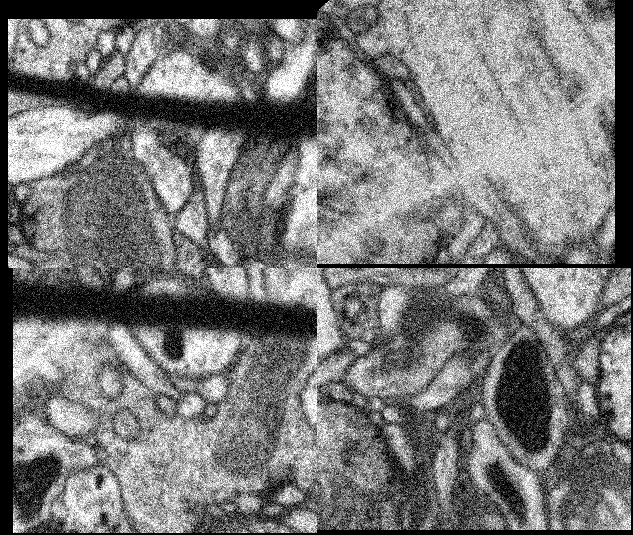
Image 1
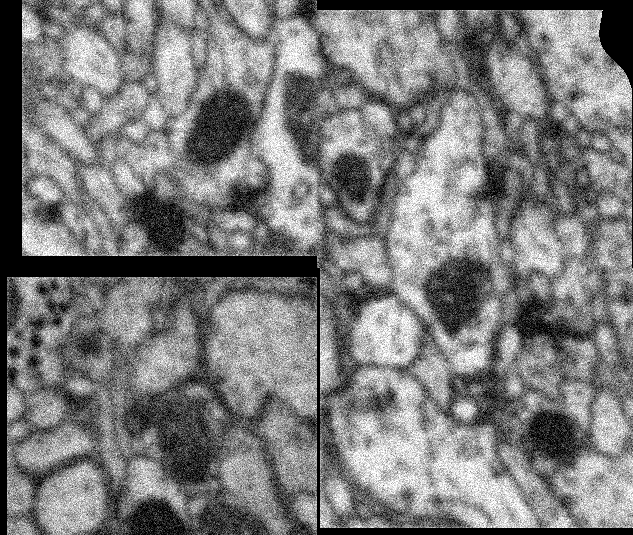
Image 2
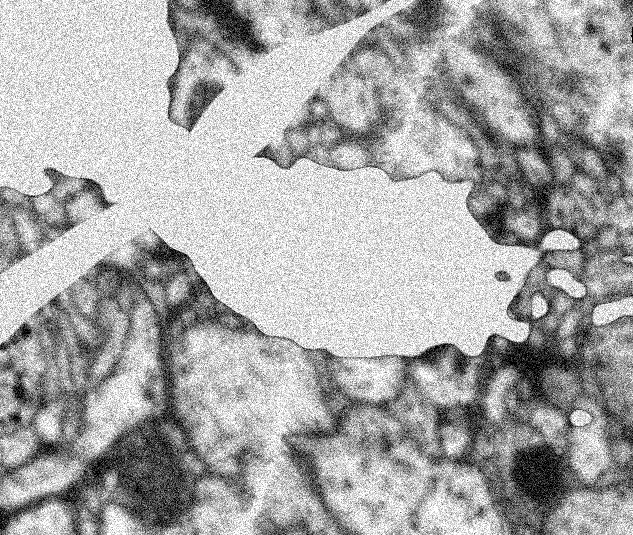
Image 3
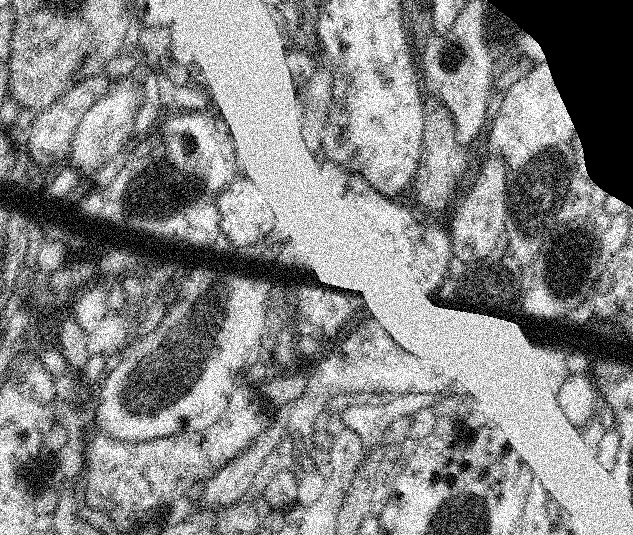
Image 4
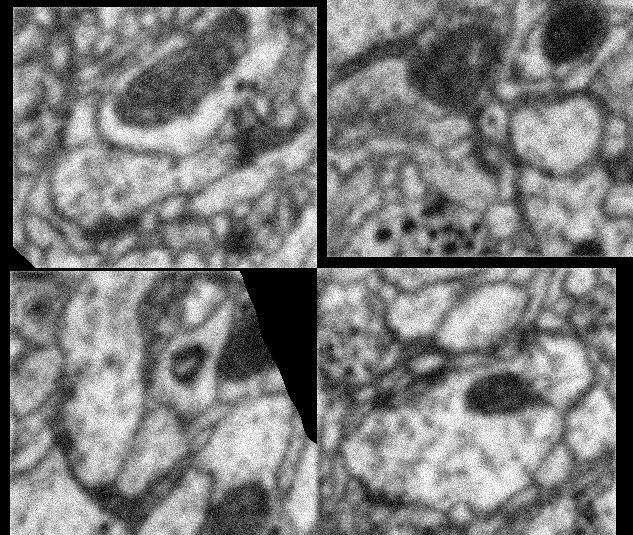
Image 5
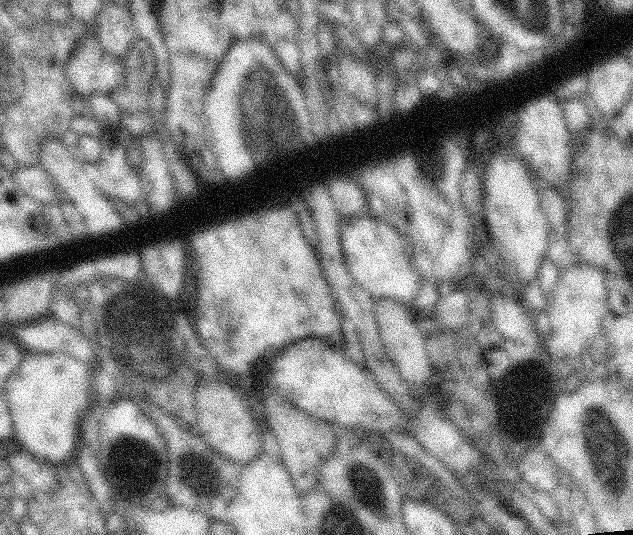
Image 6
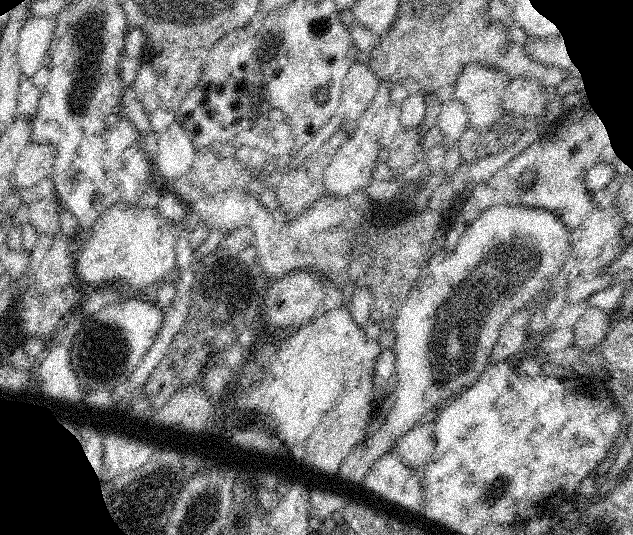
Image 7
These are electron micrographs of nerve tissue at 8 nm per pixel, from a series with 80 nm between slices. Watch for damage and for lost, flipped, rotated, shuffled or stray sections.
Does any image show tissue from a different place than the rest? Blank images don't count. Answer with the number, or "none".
1

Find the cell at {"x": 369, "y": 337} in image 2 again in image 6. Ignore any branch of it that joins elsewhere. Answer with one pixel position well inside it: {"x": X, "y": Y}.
{"x": 381, "y": 260}

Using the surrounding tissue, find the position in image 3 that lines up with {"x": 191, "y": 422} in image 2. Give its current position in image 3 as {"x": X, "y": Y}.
{"x": 155, "y": 463}

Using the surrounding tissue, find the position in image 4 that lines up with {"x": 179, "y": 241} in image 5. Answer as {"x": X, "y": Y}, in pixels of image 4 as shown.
{"x": 219, "y": 514}

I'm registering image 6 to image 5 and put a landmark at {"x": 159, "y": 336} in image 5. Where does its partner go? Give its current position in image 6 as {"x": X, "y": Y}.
{"x": 393, "y": 466}

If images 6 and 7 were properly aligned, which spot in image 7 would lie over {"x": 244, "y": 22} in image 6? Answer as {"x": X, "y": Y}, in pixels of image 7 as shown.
{"x": 582, "y": 209}

